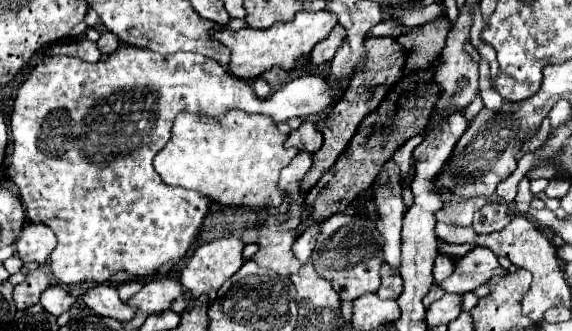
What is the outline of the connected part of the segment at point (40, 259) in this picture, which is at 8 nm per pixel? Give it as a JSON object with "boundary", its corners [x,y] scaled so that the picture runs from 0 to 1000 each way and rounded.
{"boundary":[[[45,677],[35,713],[28,719],[28,767],[42,792],[77,798],[94,749],[98,749],[98,713],[77,677]]]}

